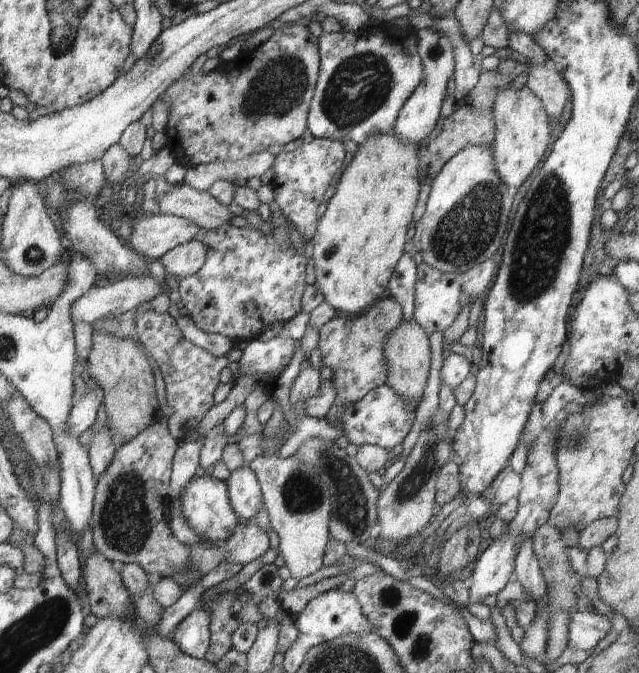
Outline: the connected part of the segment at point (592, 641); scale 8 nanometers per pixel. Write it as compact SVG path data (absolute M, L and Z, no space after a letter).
M597 610L572 613L569 624L569 647L590 650L610 632L612 621Z

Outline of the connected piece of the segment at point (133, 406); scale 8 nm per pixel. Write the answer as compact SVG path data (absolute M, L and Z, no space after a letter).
M96 331L91 338L93 345L86 361L90 362L88 372L103 390L107 424L112 430L112 438L123 444L130 442L144 429L151 427L160 414L160 403L156 399L154 375L150 365L152 362L140 350L133 337L119 339L110 333Z

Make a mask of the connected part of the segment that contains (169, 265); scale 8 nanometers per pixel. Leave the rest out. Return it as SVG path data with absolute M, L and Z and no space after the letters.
M194 238L186 244L173 248L159 261L170 274L180 280L196 274L205 263L206 255L207 250L204 244Z

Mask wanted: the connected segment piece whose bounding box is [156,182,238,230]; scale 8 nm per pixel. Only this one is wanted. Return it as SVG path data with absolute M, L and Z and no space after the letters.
M184 182L174 185L166 195L156 199L160 202L160 214L189 218L200 229L206 230L231 224L230 219L238 212L234 207L229 208L218 202L209 192L197 191Z

